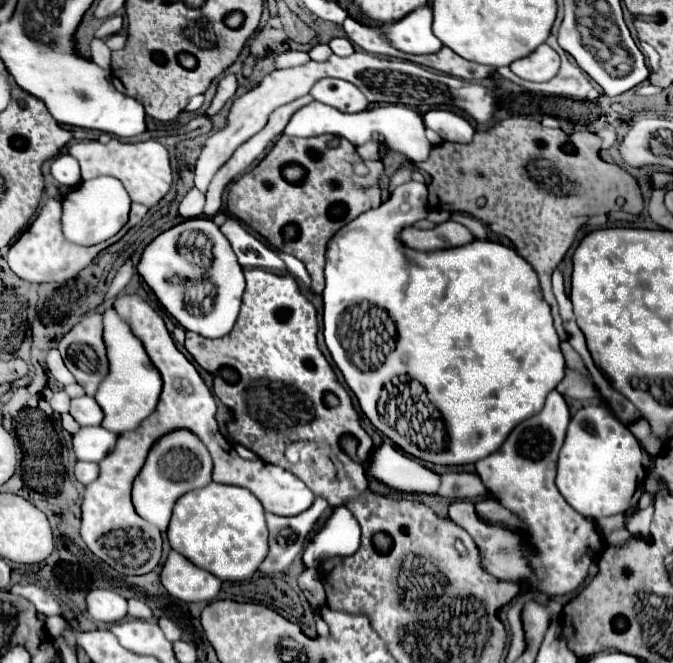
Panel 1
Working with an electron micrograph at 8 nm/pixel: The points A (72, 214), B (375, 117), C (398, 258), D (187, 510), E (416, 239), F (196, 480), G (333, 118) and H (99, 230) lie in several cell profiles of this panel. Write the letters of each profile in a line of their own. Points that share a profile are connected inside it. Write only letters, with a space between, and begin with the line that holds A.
A H
B G
C
D
E
F

